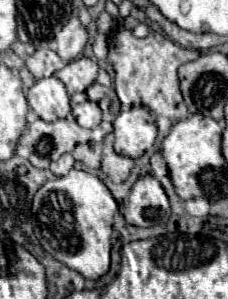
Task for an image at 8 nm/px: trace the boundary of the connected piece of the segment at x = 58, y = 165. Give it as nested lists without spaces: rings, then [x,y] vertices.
[[[63,154],[57,162],[53,162],[53,166],[51,166],[51,172],[55,174],[55,176],[65,176],[71,168],[73,168],[73,164],[75,164],[75,160],[73,160],[73,156],[71,154]]]

